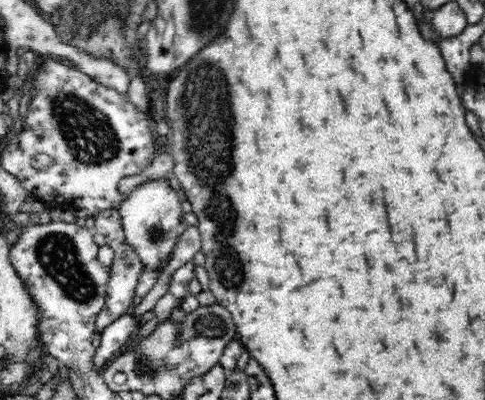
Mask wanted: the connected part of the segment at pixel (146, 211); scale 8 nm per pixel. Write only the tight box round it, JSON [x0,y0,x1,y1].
[118,177,182,269]

